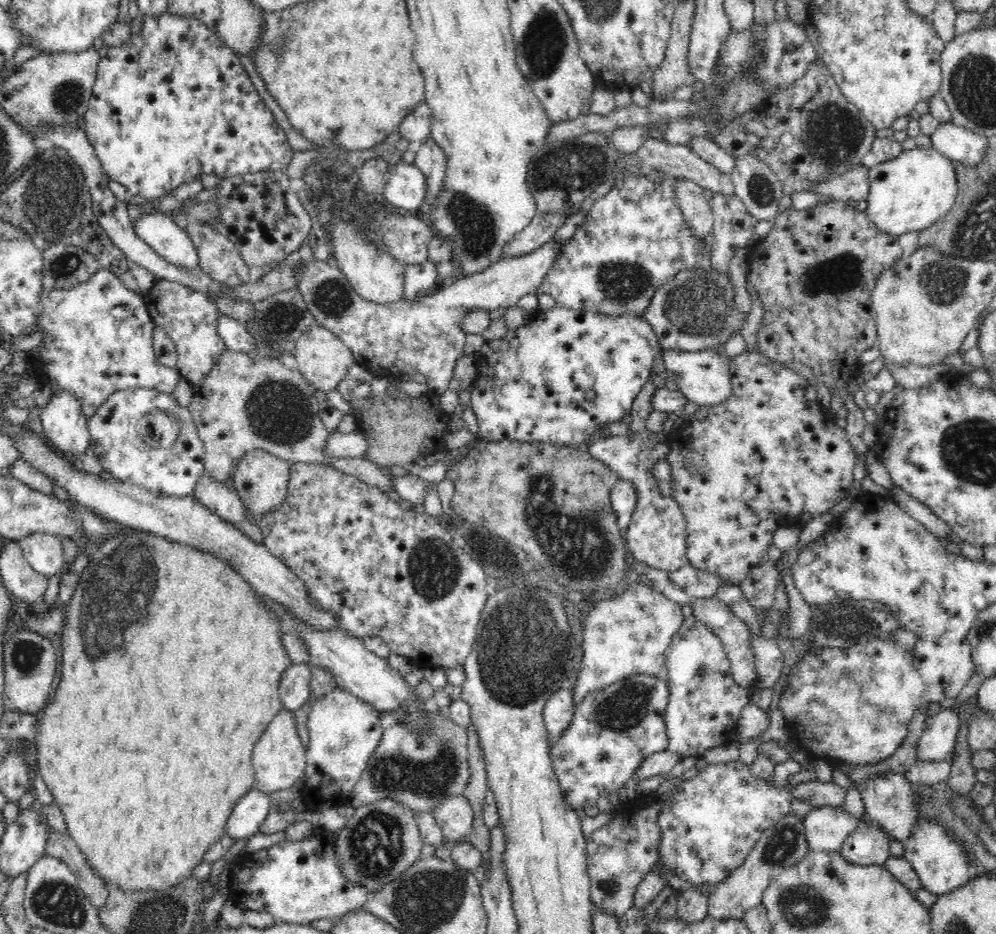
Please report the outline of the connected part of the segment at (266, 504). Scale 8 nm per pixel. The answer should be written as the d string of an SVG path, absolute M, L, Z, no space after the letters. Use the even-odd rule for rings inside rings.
M254 449L246 454L243 454L236 463L229 484L238 492L248 520L260 520L263 514L279 507L288 494L289 468L291 463L286 462L276 455L264 450Z

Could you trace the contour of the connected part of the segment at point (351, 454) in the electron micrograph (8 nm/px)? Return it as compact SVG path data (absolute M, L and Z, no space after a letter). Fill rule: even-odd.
M358 430L350 433L334 431L325 442L324 454L328 458L356 458L364 457L367 451L367 438Z

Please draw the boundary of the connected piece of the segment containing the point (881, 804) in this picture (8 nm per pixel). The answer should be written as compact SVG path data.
M885 771L877 774L875 778L872 776L872 778L864 779L859 787L865 806L865 814L870 817L874 825L880 827L888 837L906 842L919 820L913 796L914 784L908 781L904 773Z

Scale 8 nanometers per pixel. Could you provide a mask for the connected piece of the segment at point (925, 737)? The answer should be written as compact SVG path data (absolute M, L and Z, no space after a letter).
M941 709L938 714L926 719L926 730L917 741L919 762L943 762L951 759L956 746L960 716L954 709Z

